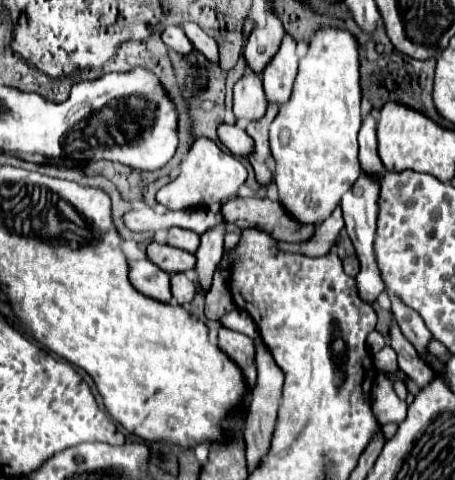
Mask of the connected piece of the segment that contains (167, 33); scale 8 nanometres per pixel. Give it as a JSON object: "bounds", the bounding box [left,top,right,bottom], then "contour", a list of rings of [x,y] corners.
{"bounds":[161,27,193,55],"contour":[[[165,27],[165,31],[161,33],[161,39],[171,51],[177,51],[181,55],[187,55],[187,53],[193,51],[191,41],[183,35],[181,27]]]}

